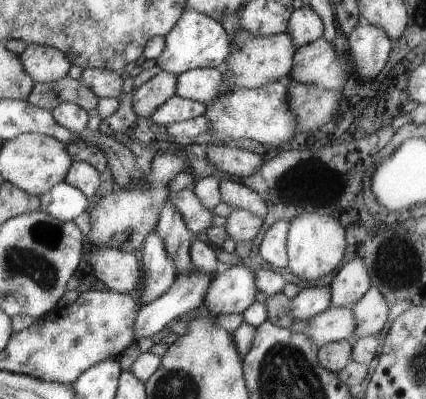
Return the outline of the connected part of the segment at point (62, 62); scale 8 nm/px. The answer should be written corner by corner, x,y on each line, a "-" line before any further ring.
29,43
20,54
26,72
34,82
55,82
62,79
73,66
66,53
51,45

